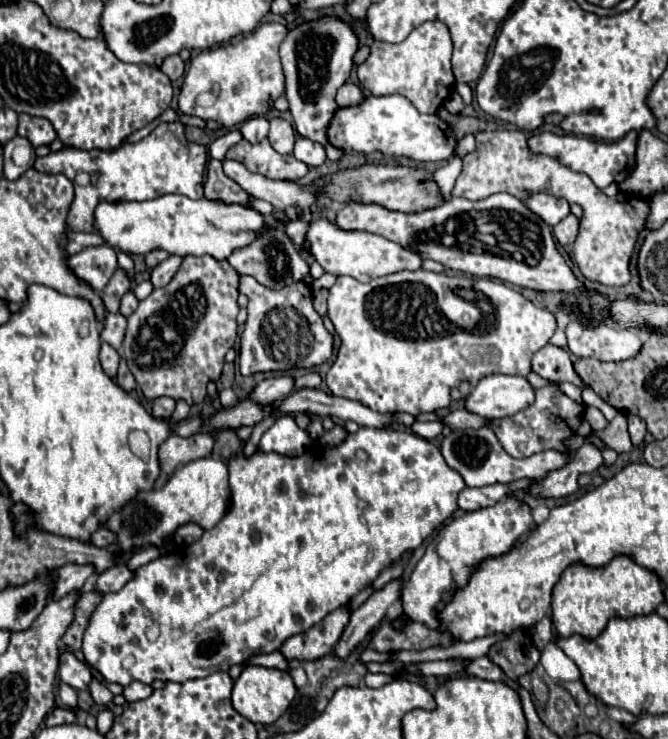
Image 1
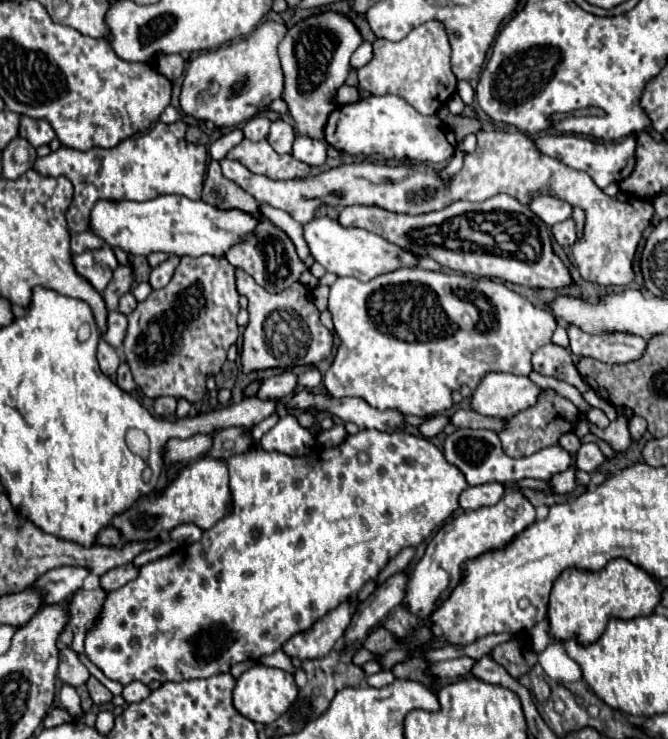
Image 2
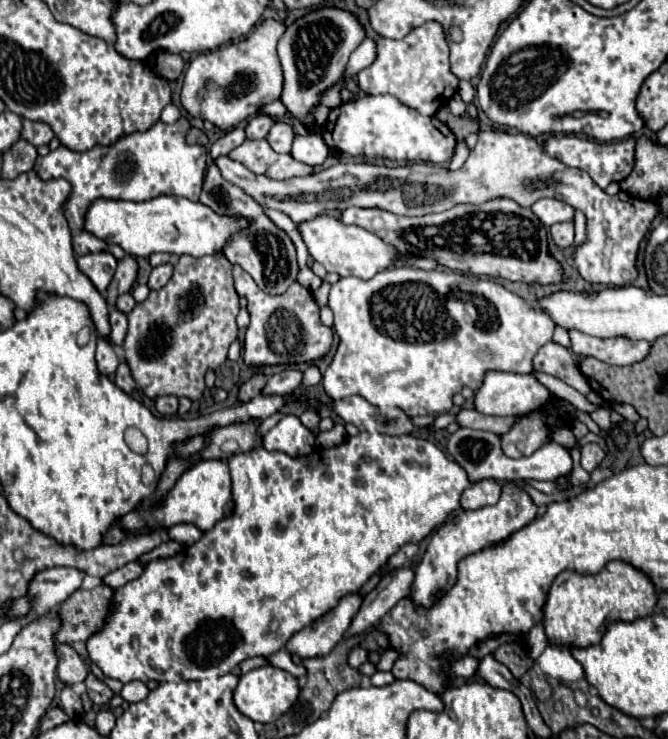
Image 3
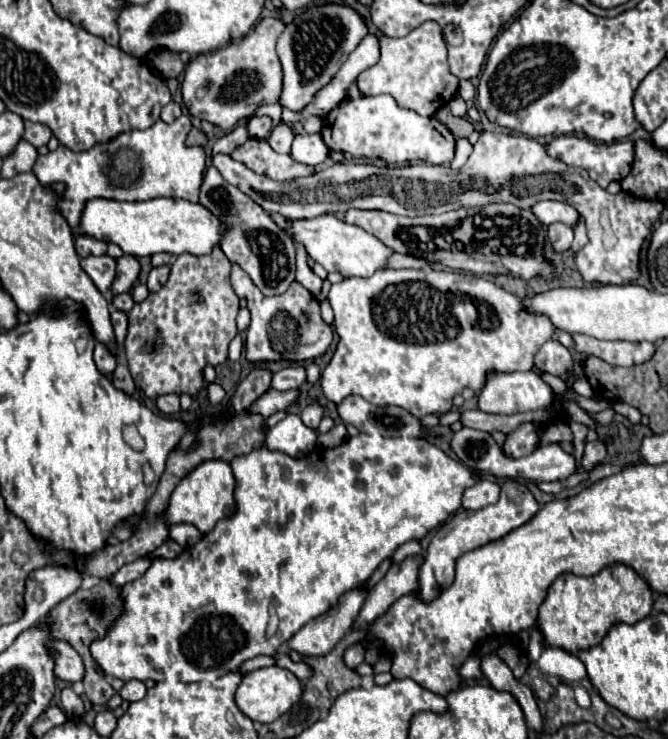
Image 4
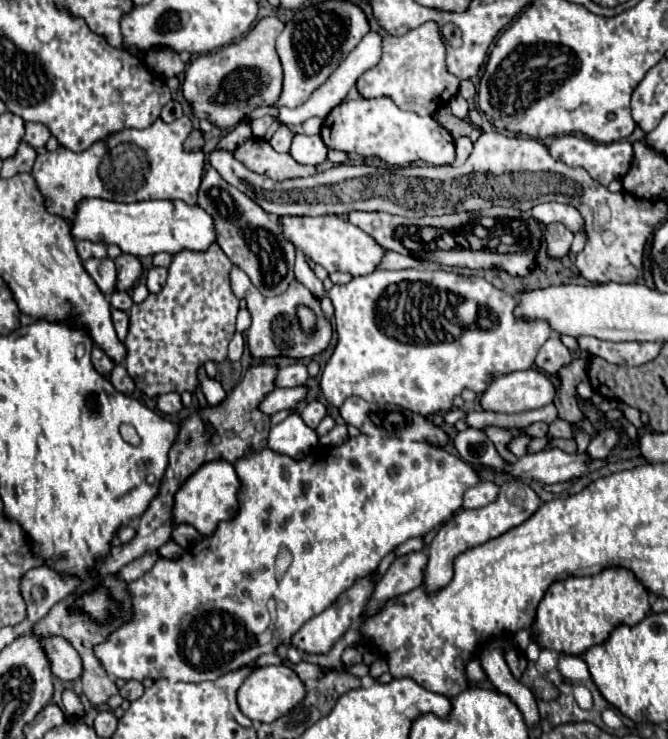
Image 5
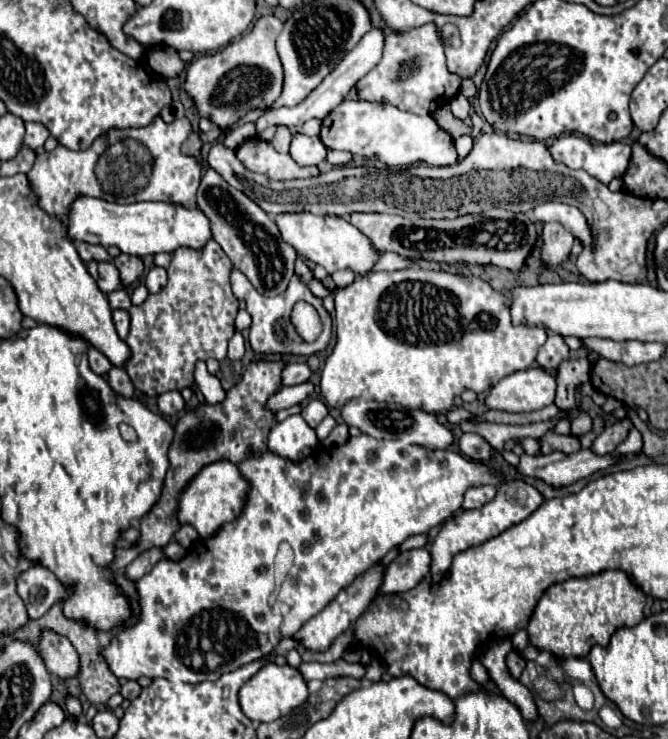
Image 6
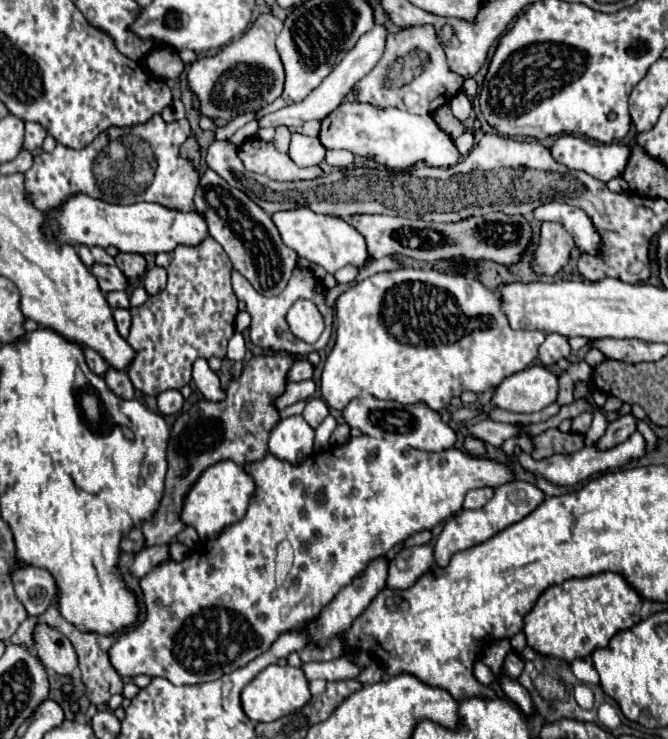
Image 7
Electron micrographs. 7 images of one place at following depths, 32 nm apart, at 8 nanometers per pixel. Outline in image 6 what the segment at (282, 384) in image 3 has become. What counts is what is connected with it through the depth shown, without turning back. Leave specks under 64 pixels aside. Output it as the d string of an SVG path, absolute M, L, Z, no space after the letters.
M296 362L296 364L290 364L284 374L282 374L282 384L284 386L292 386L292 384L300 384L300 382L306 382L308 378L312 376L308 364L304 362Z

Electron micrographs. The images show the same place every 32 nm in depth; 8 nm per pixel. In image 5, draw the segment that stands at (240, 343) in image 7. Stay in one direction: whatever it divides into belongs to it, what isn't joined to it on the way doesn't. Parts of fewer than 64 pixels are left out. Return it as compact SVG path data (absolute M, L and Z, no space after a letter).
M236 332L236 334L234 334L234 338L230 340L228 358L230 358L230 360L240 360L242 352L244 352L244 338L242 338L242 334L240 334L240 332Z

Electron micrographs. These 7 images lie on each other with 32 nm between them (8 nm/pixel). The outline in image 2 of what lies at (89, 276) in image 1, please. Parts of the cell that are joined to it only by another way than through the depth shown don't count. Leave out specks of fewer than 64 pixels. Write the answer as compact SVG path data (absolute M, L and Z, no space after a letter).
M100 248L96 252L84 252L74 256L74 266L78 274L82 274L90 284L102 294L106 284L110 282L118 262L110 248Z

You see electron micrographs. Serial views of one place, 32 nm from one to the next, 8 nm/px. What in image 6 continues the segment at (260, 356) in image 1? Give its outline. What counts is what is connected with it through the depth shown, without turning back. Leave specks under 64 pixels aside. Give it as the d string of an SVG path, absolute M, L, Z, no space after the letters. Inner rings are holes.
M232 270L232 290L234 294L238 296L238 300L244 300L246 302L246 310L248 314L252 316L252 326L250 326L250 344L252 344L252 350L254 352L260 352L260 354L300 354L300 356L310 356L310 354L316 354L320 350L324 350L328 346L328 340L330 340L330 334L332 334L332 318L330 314L324 310L322 306L322 298L314 296L310 292L310 288L302 282L302 278L298 274L292 276L288 288L278 294L278 296L272 296L272 298L266 298L262 294L256 292L256 288L252 288L250 280L240 272L240 270ZM298 300L306 300L310 304L316 306L316 310L320 312L320 318L322 318L322 324L324 324L324 330L322 334L318 336L316 342L308 344L304 340L300 340L300 336L296 336L288 316L290 316L290 310L292 306L298 302Z

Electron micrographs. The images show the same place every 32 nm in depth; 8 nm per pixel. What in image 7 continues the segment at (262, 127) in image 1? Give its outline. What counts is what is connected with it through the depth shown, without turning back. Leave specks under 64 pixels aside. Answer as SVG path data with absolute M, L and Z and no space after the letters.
M382 24L380 26L374 26L370 32L366 32L356 42L356 46L344 56L344 60L328 74L328 78L306 100L302 100L300 104L286 106L286 108L282 108L282 110L278 110L274 114L264 116L262 122L260 122L260 126L272 126L272 128L276 128L276 126L284 124L288 128L300 128L308 120L322 120L322 118L326 118L332 110L336 110L340 106L342 98L352 90L352 86L376 66L376 62L380 60L380 56L384 52L384 42L386 42L386 26L382 26Z

